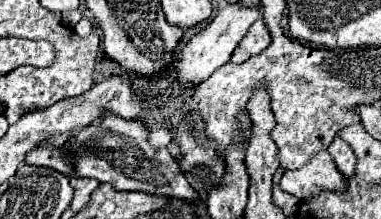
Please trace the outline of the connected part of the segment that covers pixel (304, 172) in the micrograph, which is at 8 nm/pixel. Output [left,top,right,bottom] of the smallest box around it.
[280,150,348,202]

